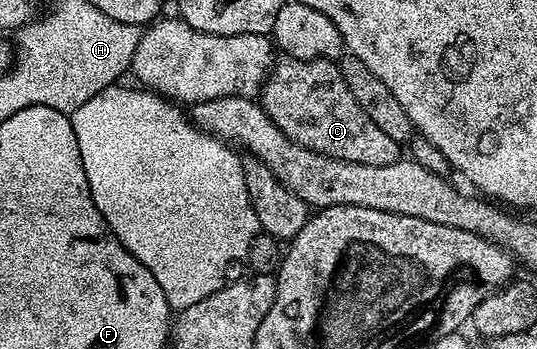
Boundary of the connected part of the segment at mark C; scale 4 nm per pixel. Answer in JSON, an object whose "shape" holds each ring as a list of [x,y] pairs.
{"shape":[[[279,57],[262,85],[260,104],[284,136],[309,150],[356,164],[392,164],[399,161],[400,143],[372,124],[364,108],[356,104],[356,96],[348,92],[348,84],[344,84],[344,76],[340,76],[337,61]]]}

